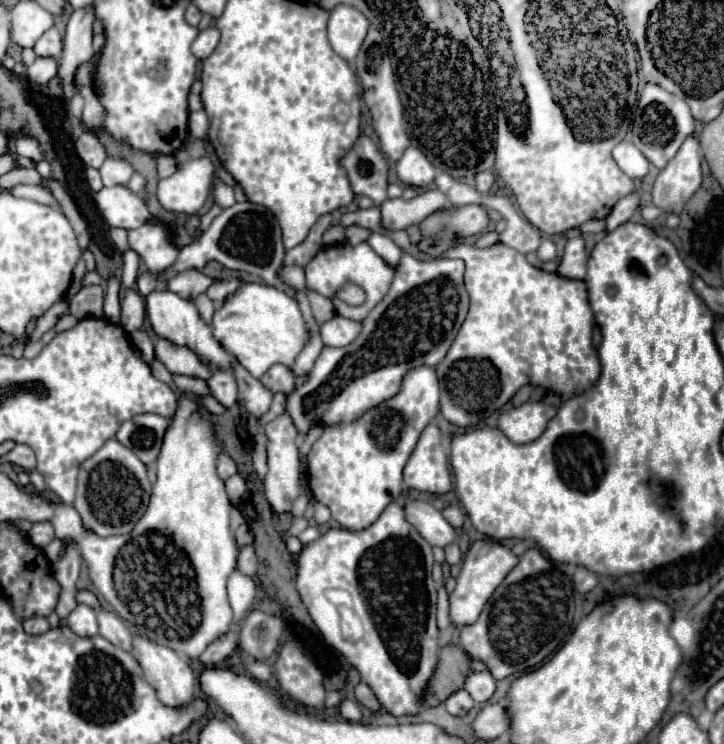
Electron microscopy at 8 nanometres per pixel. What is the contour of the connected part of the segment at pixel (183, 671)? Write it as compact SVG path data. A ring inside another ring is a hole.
M135 637L135 659L139 661L139 665L143 667L145 671L145 677L147 681L151 683L151 687L155 689L157 693L157 699L167 705L167 707L185 707L193 701L193 695L195 695L195 683L197 683L197 677L193 673L193 669L189 667L189 663L185 659L181 659L175 651L171 651L169 647L163 647L163 645L157 645L145 637Z

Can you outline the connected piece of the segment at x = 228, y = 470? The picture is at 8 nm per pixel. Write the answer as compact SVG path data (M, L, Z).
M221 453L219 455L219 461L217 461L217 473L221 479L229 479L231 475L237 473L237 465L235 461L227 455L227 453Z

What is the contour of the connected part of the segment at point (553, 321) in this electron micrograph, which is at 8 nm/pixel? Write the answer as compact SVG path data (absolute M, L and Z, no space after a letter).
M503 243L487 249L459 245L447 253L465 261L465 287L471 299L467 319L463 321L445 359L435 367L441 383L441 413L447 421L459 427L477 425L483 417L487 417L487 409L501 409L525 383L543 385L561 393L563 399L569 399L595 383L599 377L599 359L591 343L595 323L583 281L573 281L557 273L541 271L529 265L523 253Z

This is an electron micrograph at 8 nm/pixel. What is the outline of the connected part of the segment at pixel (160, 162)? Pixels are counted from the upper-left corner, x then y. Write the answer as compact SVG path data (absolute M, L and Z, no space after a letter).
M157 155L157 173L159 177L169 177L177 169L177 163L171 155Z

